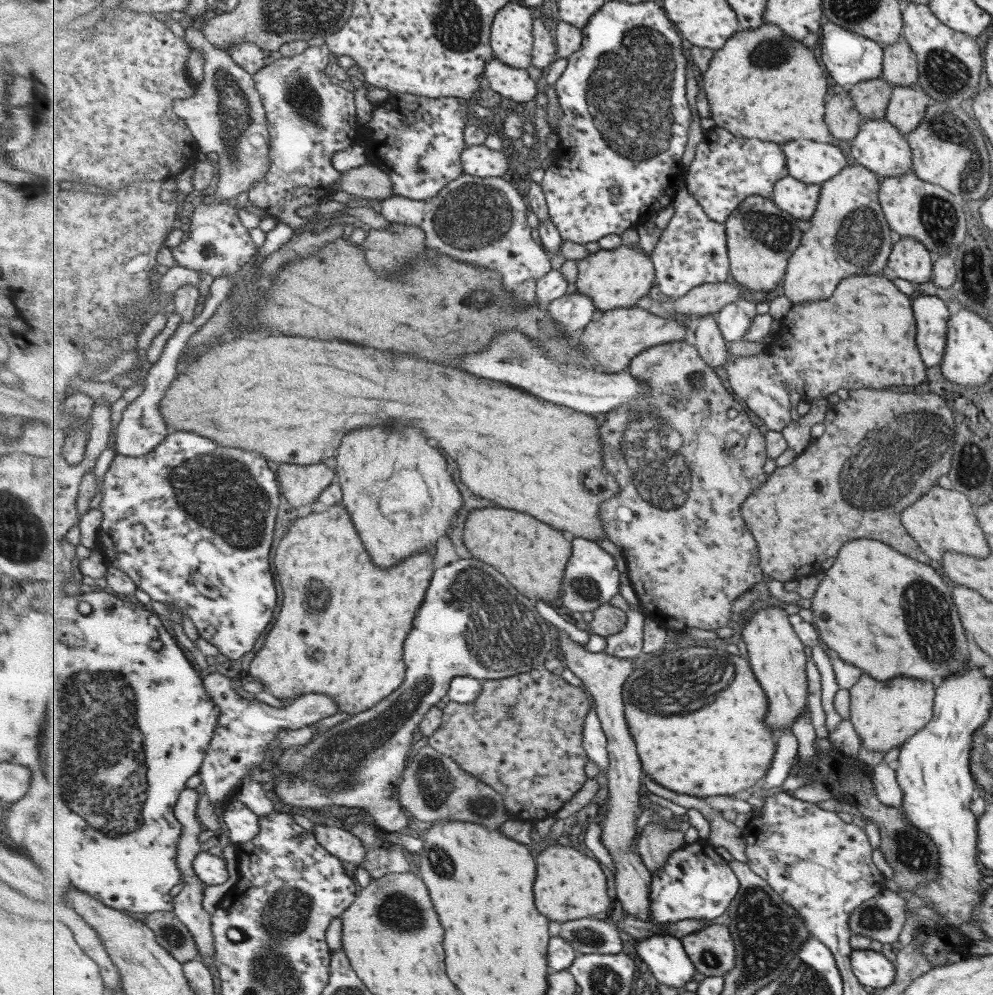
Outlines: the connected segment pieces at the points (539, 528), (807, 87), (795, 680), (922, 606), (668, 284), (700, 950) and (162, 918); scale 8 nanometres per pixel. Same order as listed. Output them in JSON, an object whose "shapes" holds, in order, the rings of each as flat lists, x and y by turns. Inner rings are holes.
{"shapes":[[[483,508,471,512,465,524,465,544,473,556,503,570,517,590,529,598,553,600,553,604,563,590,566,568,574,550,572,537,565,538,563,532,553,530,531,514,505,508]],[[776,24,743,29,731,37,727,44,714,54,702,81,715,126,725,128,733,135,779,144,802,139,833,142,833,135,823,122,823,98,827,94,823,68,811,54,811,47,801,44,799,40,793,40,792,36]],[[768,605,757,609,750,621,745,623,742,638,747,646,748,661,754,670,763,690,769,697,770,709,767,722,777,732,777,737,809,708,807,694,807,654,803,640,794,630,792,617,789,616,791,608]],[[857,538,847,542,843,550,839,549,839,558,833,560,824,574,810,598,810,610,811,624,818,628,819,638,822,638,822,645,829,654,837,654,837,658,856,666,877,682,903,677,931,682,937,688,947,676,961,674,966,669,970,662,969,652,965,632,949,594,952,588,937,574,935,565,927,562,925,566,881,542]],[[687,188,677,192,673,203,675,214,651,254,658,288,667,299,685,296,697,286,725,283,731,274,726,226,709,217,691,195]],[[711,924,682,938,699,973,723,977,737,965,737,947,729,926]],[[174,910,148,913,144,921,155,931,158,941,170,950,179,962,185,964,200,956,194,934,187,930,187,926,183,924]]]}

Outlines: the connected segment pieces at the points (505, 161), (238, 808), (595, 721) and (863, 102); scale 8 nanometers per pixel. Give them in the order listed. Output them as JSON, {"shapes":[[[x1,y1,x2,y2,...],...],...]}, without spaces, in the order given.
{"shapes":[[[485,145,467,147,462,155,462,166,465,174,480,178,493,178,505,176,509,170,509,150,491,150]],[[233,800,222,816,230,832,230,840,236,845,253,840,260,831,260,816,244,802]],[[595,708,590,709,584,730,584,747,590,756,590,761,597,763,606,776,607,772,609,772,611,760,608,744,606,731,602,727,598,712]],[[880,76,869,78,847,93,863,118,882,118,892,93,892,84]]]}

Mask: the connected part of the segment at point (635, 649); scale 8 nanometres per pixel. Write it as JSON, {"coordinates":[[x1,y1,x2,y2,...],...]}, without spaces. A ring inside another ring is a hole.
{"coordinates":[[620,565,622,570,622,589,620,594,629,602,631,606,628,614,626,627,619,634,608,637,607,649,603,651,605,655,617,656,623,659,633,659,643,653,643,636,645,636,645,614,639,614,638,597,632,582,628,578,625,567]]}

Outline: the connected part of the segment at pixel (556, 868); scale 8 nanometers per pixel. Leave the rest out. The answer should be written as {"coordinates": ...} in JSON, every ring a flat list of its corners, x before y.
{"coordinates":[[551,846,539,858,539,878,535,882,535,898,541,914,557,922,579,920,585,916,595,916,609,908,609,886,601,864,583,852,569,846]]}

